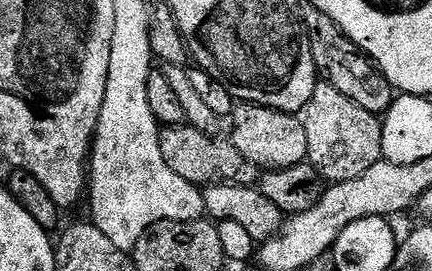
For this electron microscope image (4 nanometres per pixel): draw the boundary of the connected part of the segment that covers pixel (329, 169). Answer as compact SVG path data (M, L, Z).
M319 81L300 117L308 136L308 161L327 183L356 180L356 176L364 176L372 164L383 161L382 118L360 108L356 100L348 100L344 92L336 92L329 82Z

